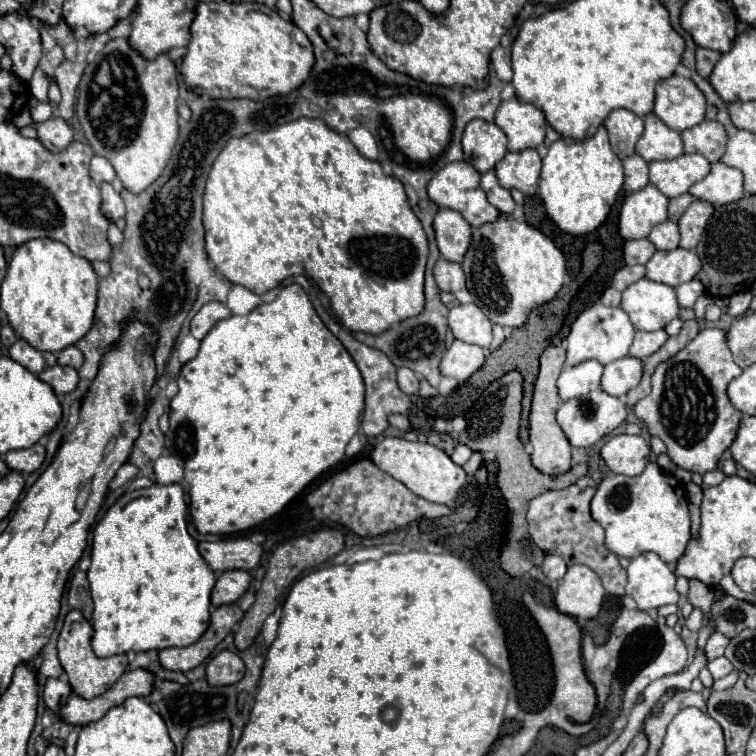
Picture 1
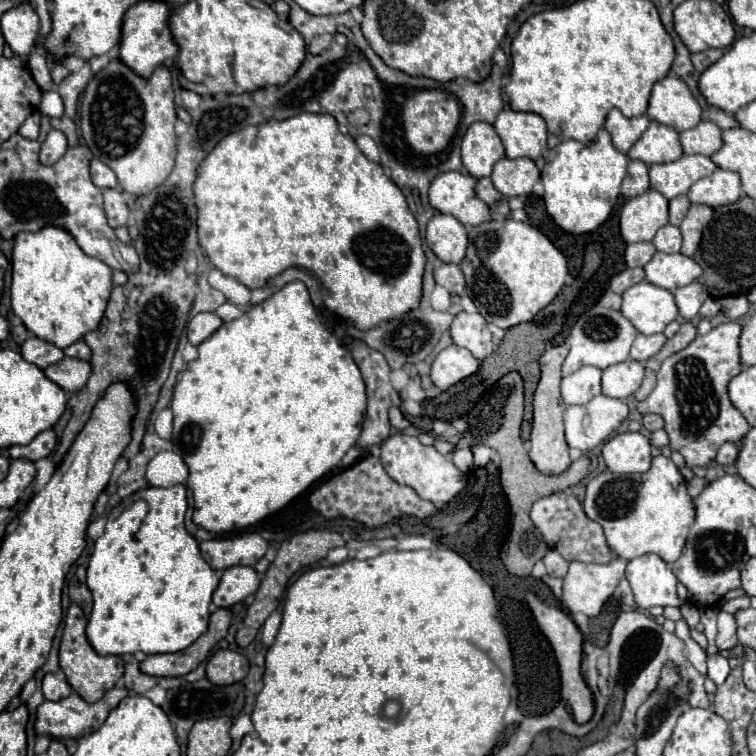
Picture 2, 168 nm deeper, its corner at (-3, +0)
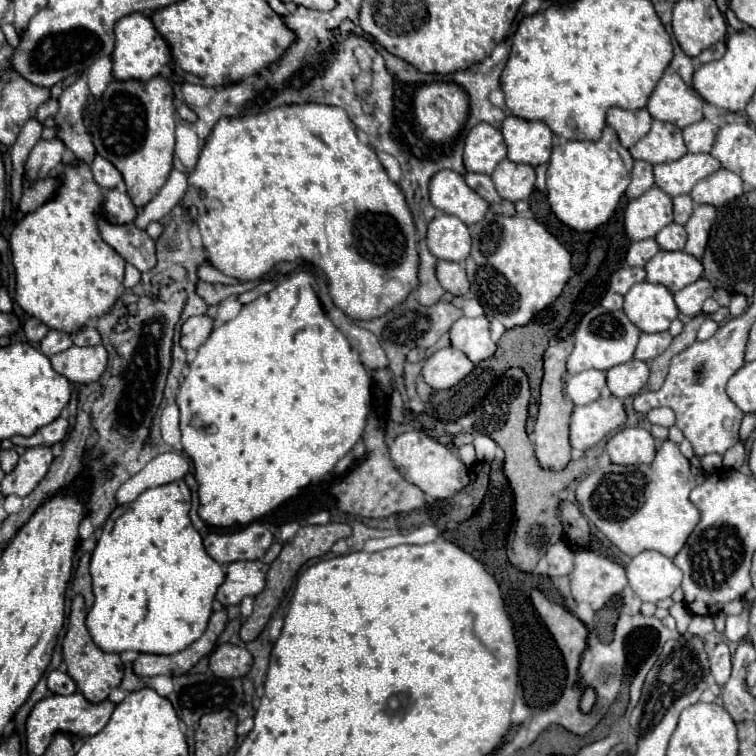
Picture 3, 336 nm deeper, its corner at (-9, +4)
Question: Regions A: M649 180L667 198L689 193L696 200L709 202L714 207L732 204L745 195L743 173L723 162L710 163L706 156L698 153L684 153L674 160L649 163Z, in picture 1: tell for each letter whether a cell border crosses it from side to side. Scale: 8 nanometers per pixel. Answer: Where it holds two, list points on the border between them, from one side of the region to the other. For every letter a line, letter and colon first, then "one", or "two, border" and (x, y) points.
A: two, border (712, 163), (708, 172), (688, 192)

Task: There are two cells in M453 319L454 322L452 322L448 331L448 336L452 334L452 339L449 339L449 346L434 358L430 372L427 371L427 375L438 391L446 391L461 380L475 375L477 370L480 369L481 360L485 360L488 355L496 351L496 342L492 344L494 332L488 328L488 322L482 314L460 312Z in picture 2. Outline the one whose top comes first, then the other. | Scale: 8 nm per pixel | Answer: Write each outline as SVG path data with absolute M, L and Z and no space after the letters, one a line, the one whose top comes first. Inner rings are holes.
M460 312L453 319L454 322L448 331L448 336L452 334L450 342L467 348L479 361L485 360L488 355L495 353L496 342L492 344L494 332L488 328L488 322L482 314Z
M452 342L448 344L448 348L434 358L430 372L427 371L438 391L446 391L461 380L475 375L481 365L481 361L477 360L467 348Z

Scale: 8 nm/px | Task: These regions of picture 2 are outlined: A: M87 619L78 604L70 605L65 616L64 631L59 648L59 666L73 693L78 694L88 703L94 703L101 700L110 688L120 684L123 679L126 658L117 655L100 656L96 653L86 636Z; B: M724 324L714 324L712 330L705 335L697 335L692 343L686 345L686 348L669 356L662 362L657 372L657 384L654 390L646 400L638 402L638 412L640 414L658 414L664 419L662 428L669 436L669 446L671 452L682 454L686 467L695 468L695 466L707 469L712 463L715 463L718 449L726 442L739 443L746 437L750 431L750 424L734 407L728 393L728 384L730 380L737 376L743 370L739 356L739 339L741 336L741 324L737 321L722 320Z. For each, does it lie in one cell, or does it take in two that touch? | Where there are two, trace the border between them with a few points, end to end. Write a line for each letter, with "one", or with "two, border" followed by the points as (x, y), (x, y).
A: one
B: one

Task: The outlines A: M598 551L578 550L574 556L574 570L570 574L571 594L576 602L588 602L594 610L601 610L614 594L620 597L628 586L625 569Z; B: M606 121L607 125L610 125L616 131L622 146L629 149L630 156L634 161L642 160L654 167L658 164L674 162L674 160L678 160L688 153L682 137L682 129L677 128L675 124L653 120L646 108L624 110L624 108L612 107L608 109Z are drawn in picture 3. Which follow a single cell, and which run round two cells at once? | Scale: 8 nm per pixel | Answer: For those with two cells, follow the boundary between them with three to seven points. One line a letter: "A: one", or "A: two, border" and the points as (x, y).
A: one
B: two, border (653, 120), (648, 131), (629, 149)

